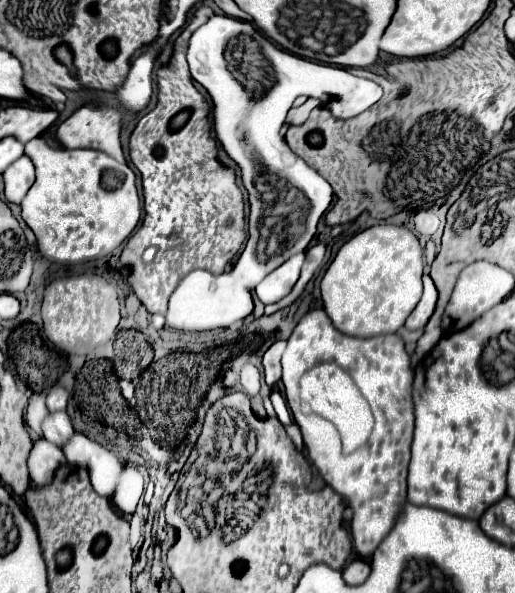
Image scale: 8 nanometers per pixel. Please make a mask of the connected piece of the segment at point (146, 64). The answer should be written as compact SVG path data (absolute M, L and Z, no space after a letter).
M148 51L140 55L134 61L126 81L116 89L116 97L126 111L138 113L150 103L154 61L156 61L156 51Z

